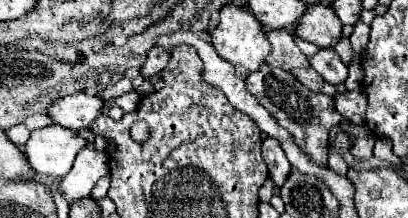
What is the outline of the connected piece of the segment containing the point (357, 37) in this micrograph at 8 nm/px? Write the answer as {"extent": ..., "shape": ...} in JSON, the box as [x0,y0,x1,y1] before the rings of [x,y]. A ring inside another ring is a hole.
{"extent":[350,22,370,54],"shape":[[[356,22],[354,24],[354,32],[350,36],[350,42],[352,42],[352,50],[356,54],[362,54],[366,50],[366,44],[368,44],[368,32],[370,32],[370,26],[362,24],[362,22]]]}

